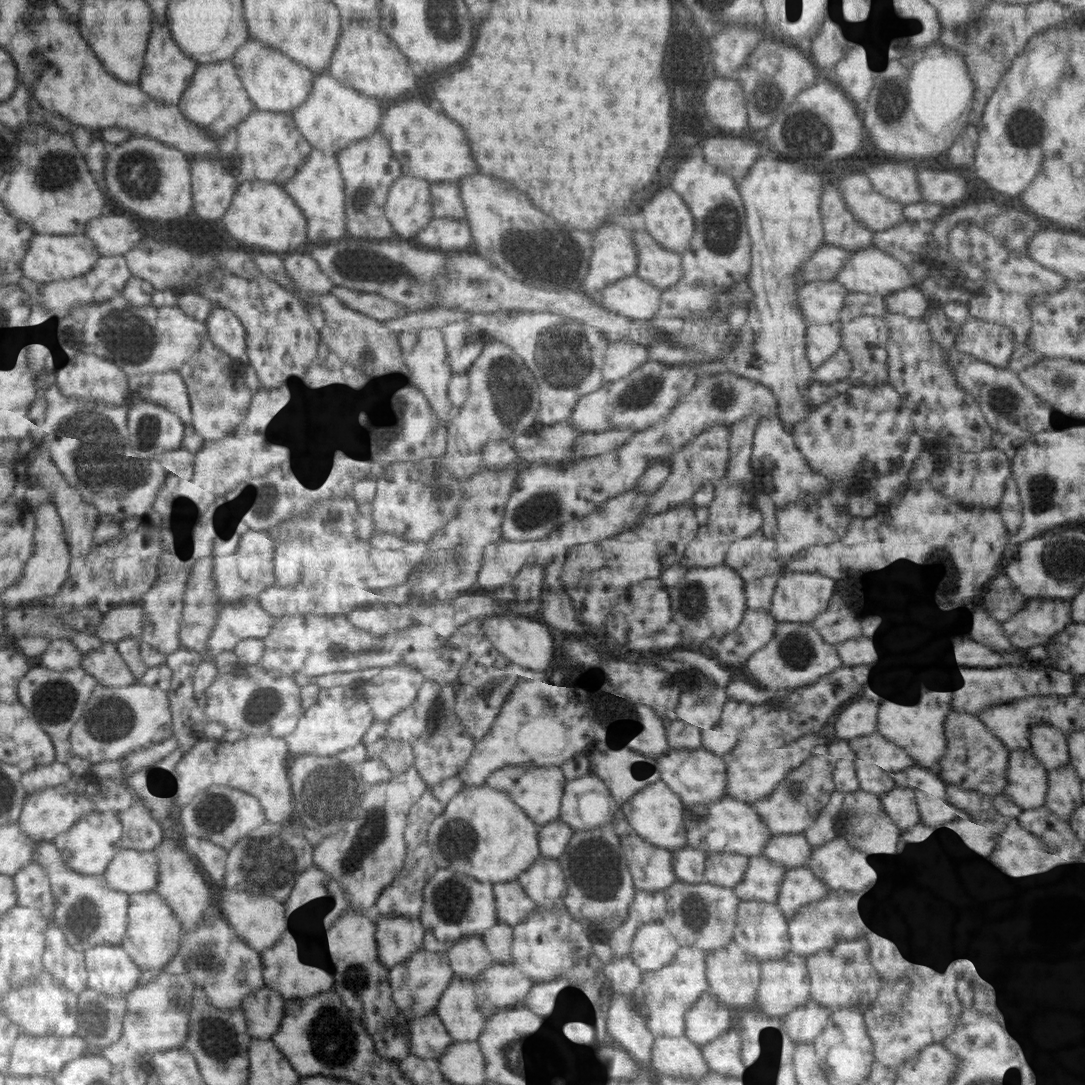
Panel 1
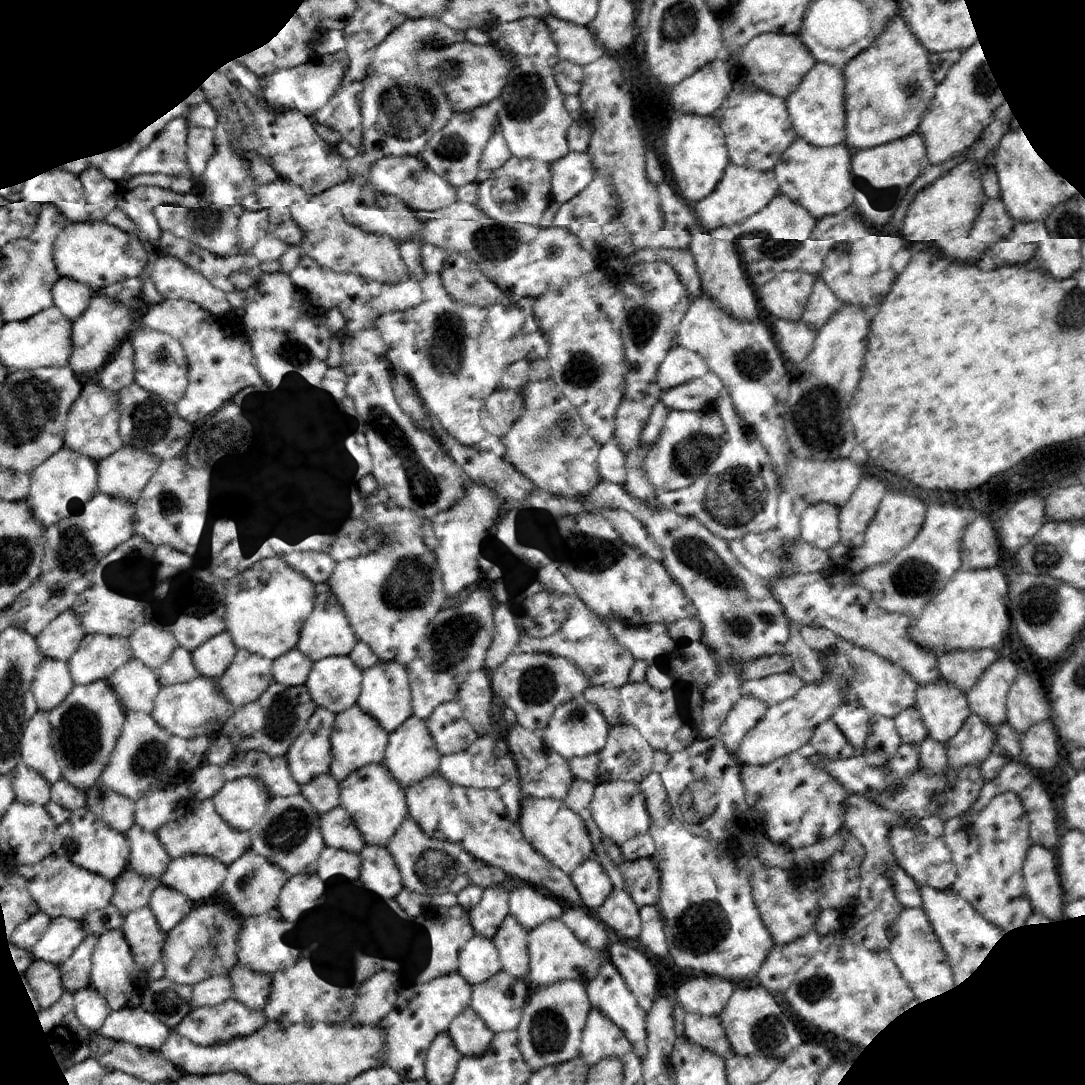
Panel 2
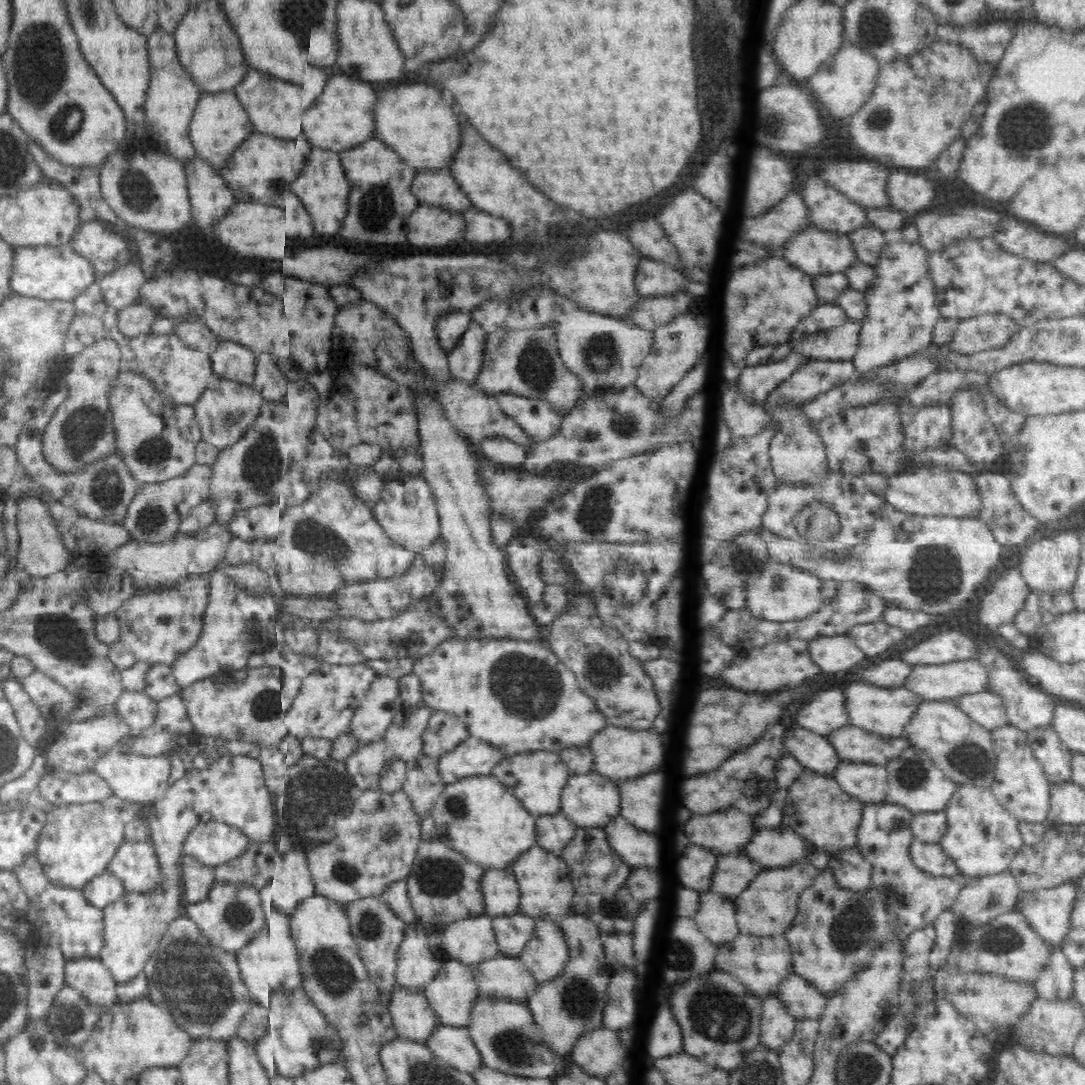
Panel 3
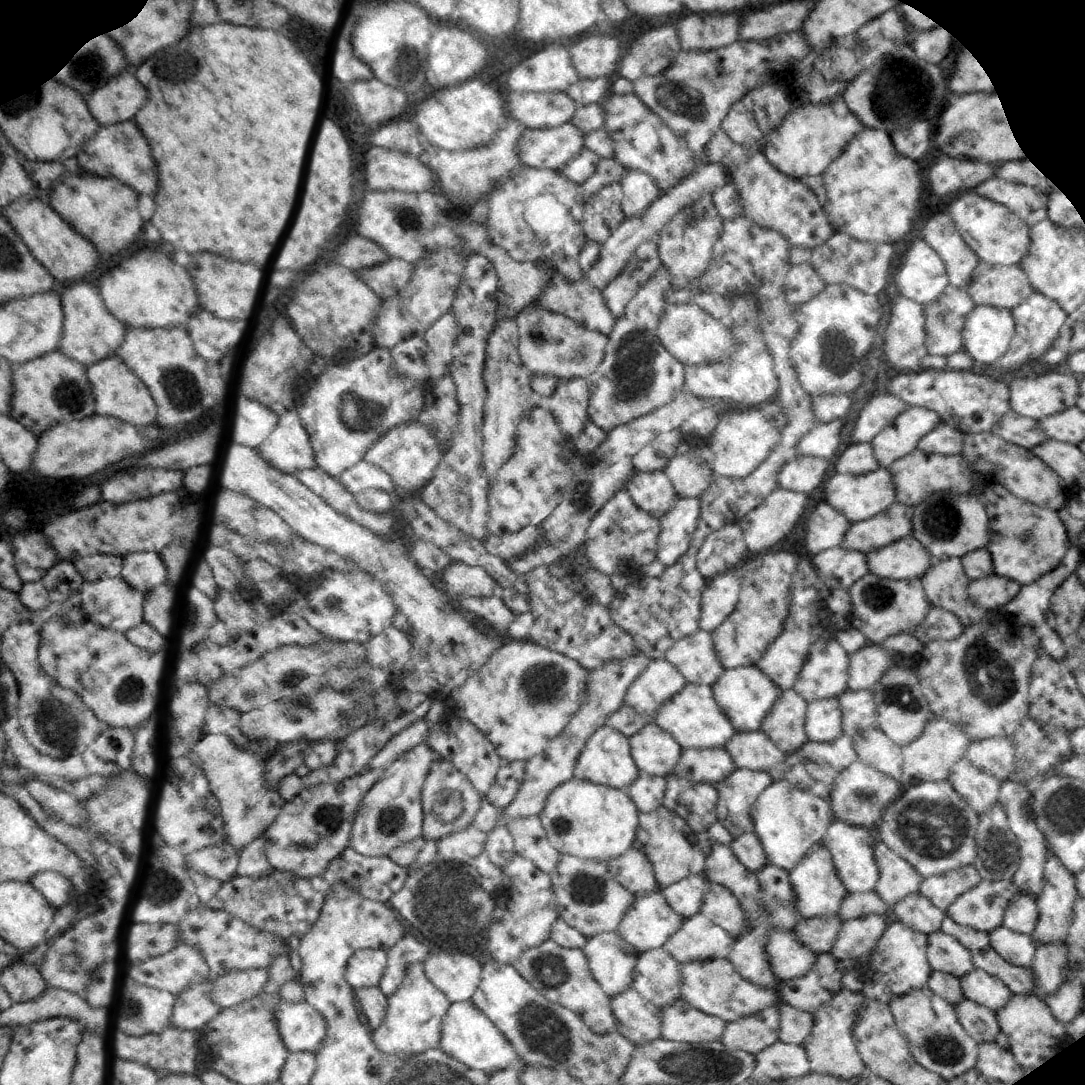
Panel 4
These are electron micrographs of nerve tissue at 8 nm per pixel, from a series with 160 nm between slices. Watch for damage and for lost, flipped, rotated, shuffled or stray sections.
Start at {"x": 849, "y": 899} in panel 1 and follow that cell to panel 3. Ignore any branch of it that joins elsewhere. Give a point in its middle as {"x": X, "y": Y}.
{"x": 767, "y": 909}

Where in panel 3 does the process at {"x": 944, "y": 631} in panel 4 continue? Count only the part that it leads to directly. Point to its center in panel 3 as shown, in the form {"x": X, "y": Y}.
{"x": 850, "y": 868}

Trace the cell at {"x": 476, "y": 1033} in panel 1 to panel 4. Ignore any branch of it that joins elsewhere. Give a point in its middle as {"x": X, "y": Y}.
{"x": 657, "y": 977}

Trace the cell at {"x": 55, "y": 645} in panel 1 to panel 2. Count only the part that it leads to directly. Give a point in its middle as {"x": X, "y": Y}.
{"x": 201, "y": 144}

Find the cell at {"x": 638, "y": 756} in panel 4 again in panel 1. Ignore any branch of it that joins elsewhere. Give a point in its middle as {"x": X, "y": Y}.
{"x": 587, "y": 805}

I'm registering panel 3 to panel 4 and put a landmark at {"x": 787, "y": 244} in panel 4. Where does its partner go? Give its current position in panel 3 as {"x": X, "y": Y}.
{"x": 945, "y": 459}

